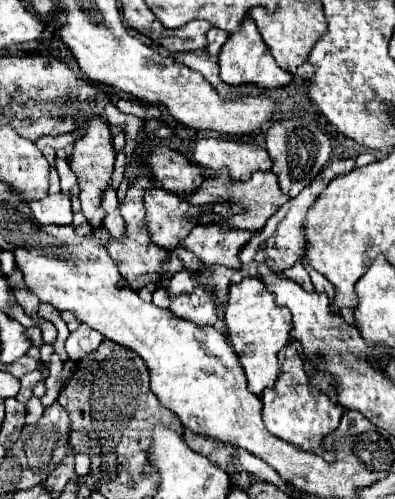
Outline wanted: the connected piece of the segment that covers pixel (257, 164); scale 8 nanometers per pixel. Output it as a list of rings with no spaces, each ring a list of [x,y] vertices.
[[[199,139],[193,159],[207,169],[225,167],[233,181],[247,181],[255,171],[271,169],[271,157],[263,147],[225,139]]]

